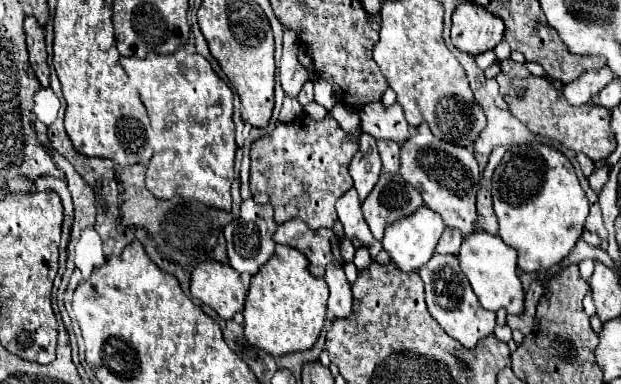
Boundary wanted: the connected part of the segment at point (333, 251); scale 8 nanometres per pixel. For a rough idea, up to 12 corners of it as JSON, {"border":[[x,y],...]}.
{"border":[[295,218],[277,226],[275,244],[293,246],[313,276],[343,266],[331,228],[311,230]]}

